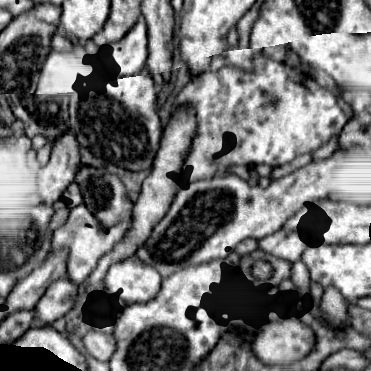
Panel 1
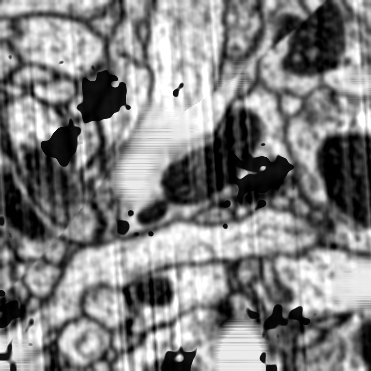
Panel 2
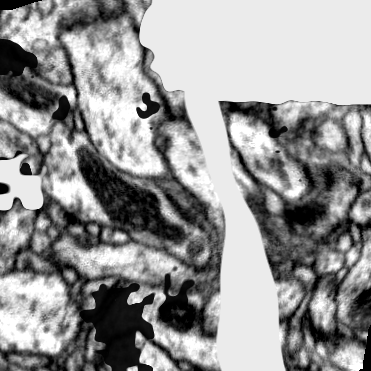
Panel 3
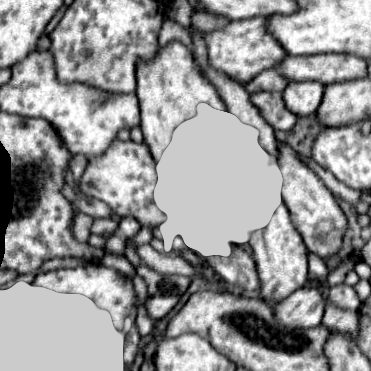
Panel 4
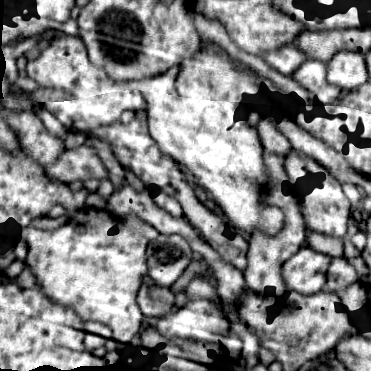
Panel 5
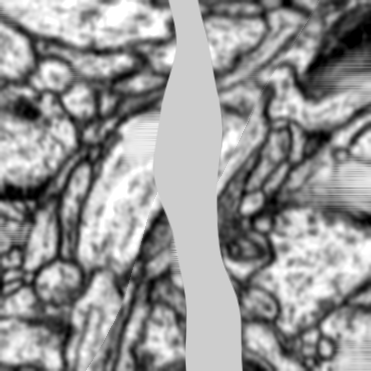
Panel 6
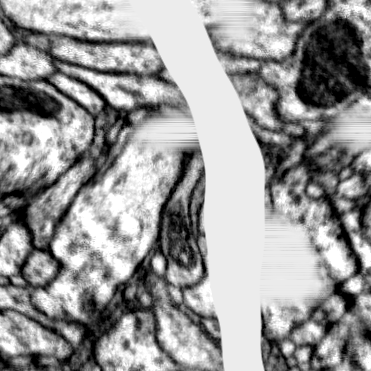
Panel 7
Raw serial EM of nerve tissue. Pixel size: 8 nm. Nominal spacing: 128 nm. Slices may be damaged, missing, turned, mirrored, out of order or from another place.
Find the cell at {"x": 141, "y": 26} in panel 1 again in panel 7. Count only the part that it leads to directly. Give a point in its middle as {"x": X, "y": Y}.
{"x": 11, "y": 251}

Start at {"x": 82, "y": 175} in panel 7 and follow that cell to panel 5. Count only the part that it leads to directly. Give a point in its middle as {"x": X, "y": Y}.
{"x": 275, "y": 147}

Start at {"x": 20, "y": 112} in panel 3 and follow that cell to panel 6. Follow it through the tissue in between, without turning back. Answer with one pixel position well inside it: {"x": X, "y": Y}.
{"x": 332, "y": 111}

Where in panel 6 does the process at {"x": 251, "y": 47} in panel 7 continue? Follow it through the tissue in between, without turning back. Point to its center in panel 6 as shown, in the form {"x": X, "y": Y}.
{"x": 225, "y": 38}

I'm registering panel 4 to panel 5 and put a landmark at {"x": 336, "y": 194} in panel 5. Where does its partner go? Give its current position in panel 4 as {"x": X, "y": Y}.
{"x": 339, "y": 225}

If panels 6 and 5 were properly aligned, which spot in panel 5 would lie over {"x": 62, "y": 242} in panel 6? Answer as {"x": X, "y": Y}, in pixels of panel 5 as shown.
{"x": 313, "y": 224}

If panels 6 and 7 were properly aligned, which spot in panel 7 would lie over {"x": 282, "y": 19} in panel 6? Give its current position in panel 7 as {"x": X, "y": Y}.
{"x": 279, "y": 6}

